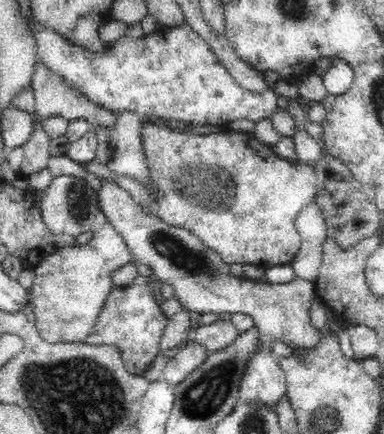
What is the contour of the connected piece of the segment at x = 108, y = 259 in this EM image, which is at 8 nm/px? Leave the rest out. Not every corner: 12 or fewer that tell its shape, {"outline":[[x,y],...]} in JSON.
{"outline":[[108,219],[36,265],[38,337],[86,343],[112,273],[140,261]]}

